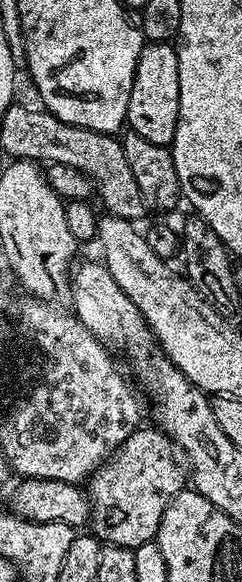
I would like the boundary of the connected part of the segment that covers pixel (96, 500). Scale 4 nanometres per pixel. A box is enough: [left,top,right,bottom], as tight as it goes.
[86,425,186,549]

